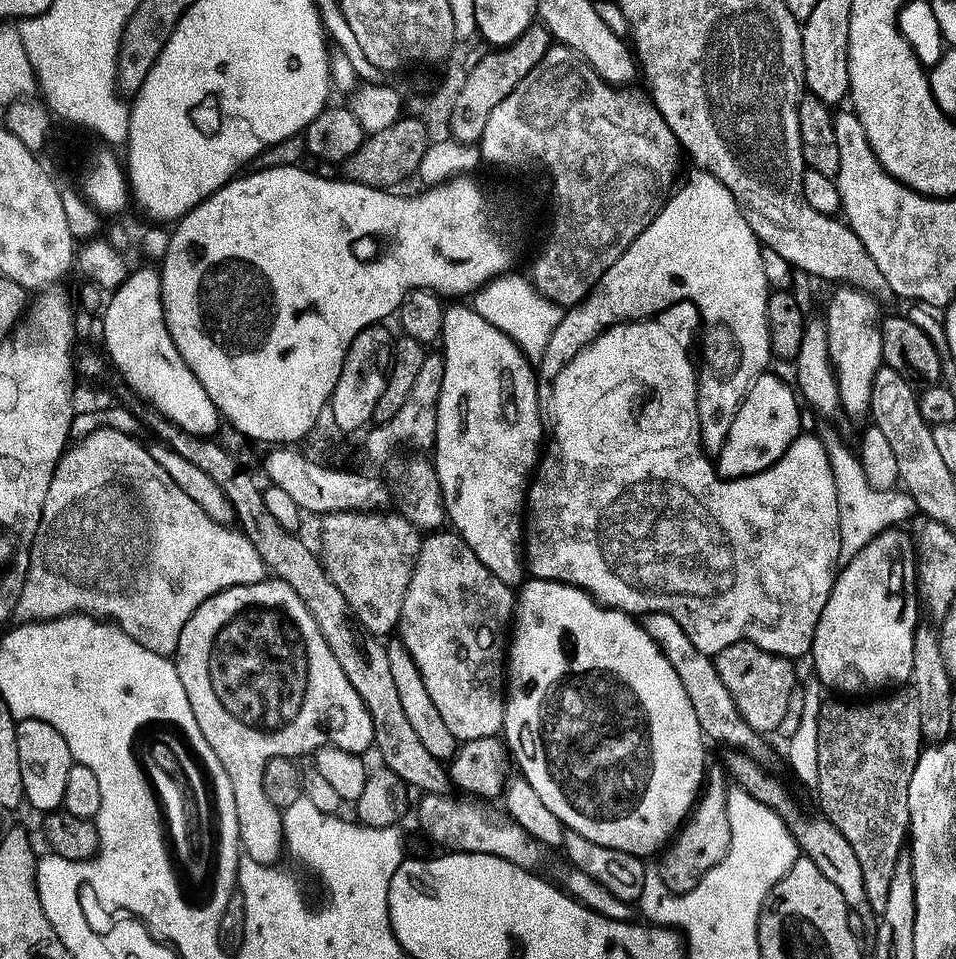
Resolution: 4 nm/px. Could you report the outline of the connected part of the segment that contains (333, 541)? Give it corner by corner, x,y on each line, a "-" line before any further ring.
331,512
323,517
318,555
328,579
342,590
356,623
367,635
391,637
400,627
402,606
420,557
422,533
406,519
379,512

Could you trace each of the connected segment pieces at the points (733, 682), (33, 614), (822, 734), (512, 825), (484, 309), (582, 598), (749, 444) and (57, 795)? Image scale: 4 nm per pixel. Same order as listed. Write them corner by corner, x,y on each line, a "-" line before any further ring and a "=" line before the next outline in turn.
747,642
726,646
714,659
718,678
730,690
730,698
734,698
742,718
758,733
776,734
789,711
790,700
798,692
796,668
792,665
795,663
789,657
775,656
=
104,428
90,434
88,438
79,441
75,446
69,447
64,453
59,466
56,467
56,476
52,480
50,494
46,498
42,522
38,526
38,534
32,543
28,577
22,594
16,601
14,616
17,621
26,624
61,620
64,616
92,616
98,621
115,624
126,634
130,634
130,638
134,638
134,642
138,642
146,650
159,656
172,658
178,650
178,642
186,622
194,618
194,614
207,600
231,588
260,584
266,578
266,565
243,531
212,520
210,514
206,514
206,510
202,510
202,506
198,506
198,502
194,502
194,498
190,498
186,490
177,486
174,478
170,478
170,474
166,474
166,470
162,470
158,462
154,462
151,451
140,444
142,443
139,439
122,434
116,429
=
896,690
893,696
888,696
885,700
872,700
869,704
832,704
825,703
820,709
820,725
818,726
818,763
819,763
819,779
816,792
820,796
820,808
823,819
828,820
842,834
842,838
846,838
846,842
850,842
850,846
854,848
854,854
858,856
858,862
862,866
862,878
866,882
868,889
869,901
875,902
877,905
883,906
888,897
887,888
892,881
892,875
896,869
896,863
902,856
900,846
905,845
905,838
909,835
908,823
910,822
910,782
914,778
914,770
920,761
920,754
926,747
924,739
924,731
922,730
922,702
918,702
918,694
915,690
=
425,795
420,804
420,828
434,843
448,854
469,852
502,858
527,872
536,872
544,864
546,849
532,836
526,834
511,816
500,812
496,806
477,802
472,798
452,800
451,795
=
505,274
484,285
475,293
474,310
490,326
502,330
521,350
529,360
539,362
546,354
546,346
550,346
550,338
554,338
554,330
564,320
565,309
559,308
554,302
541,296
527,279
517,274
=
532,578
523,585
522,591
518,596
514,635
510,640
510,659
506,665
506,703
502,733
511,759
515,766
517,764
520,767
519,775
528,780
530,786
534,786
538,798
546,802
550,814
557,816
567,831
577,832
582,834
582,838
590,838
590,842
598,842
598,846
613,848
631,856
649,858
655,852
663,853
693,811
706,780
706,737
698,722
698,714
694,714
694,702
690,702
690,694
686,694
686,686
682,686
682,678
678,678
676,668
670,666
662,650
650,638
650,634
646,634
643,623
637,622
629,613
606,608
588,592
570,584
560,584
557,580
=
772,375
760,376
754,386
750,386
738,410
738,418
734,418
730,438
726,438
726,446
718,457
718,471
723,479
741,480
744,476
757,476
774,467
788,453
797,436
801,435
801,401
791,383
788,385
=
21,720
17,723
18,762
22,762
22,782
25,801
40,811
40,814
61,811
66,798
66,781
74,763
70,746
50,722
41,720

